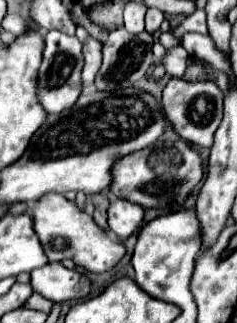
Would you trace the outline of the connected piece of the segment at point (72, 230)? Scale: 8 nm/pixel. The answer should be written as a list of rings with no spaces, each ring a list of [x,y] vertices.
[[[59,193],[45,195],[35,209],[31,211],[35,221],[35,233],[49,257],[49,261],[61,261],[65,257],[73,259],[77,267],[83,267],[89,273],[103,273],[113,269],[121,257],[125,255],[125,245],[111,237],[109,231],[101,229],[93,217],[89,217],[85,211],[81,211],[73,201],[65,199]]]

